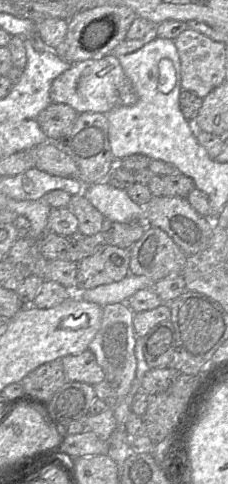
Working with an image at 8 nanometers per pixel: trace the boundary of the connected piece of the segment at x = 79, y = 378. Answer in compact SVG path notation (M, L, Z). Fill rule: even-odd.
M90 350L78 355L68 355L61 358L67 382L82 382L90 385L105 380L103 369Z

